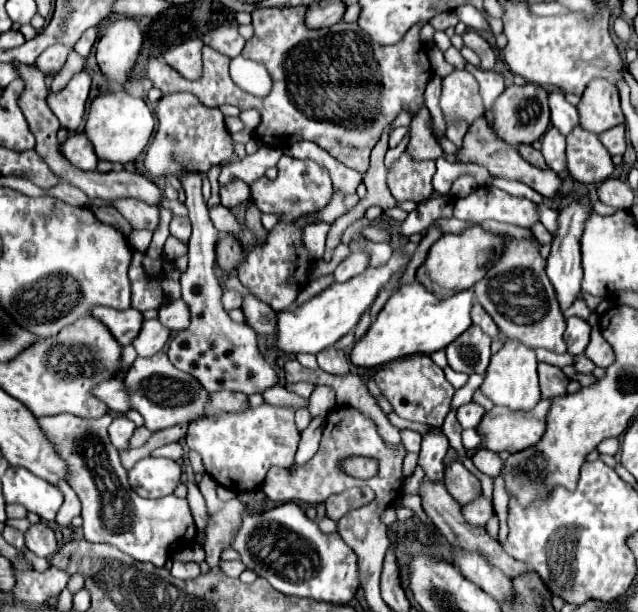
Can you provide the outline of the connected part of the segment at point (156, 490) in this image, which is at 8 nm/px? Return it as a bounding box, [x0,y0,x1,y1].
[128,457,182,499]

